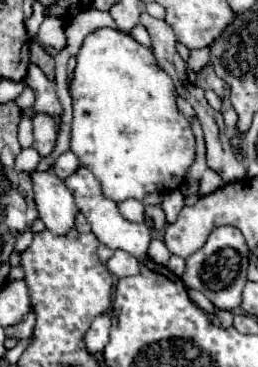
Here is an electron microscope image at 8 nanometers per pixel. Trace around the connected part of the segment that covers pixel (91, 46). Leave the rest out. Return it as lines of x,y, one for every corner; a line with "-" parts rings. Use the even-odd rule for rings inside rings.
95,29
93,33
89,33
83,39
83,45
81,45
81,49
77,53
77,65
75,65
73,83
71,83
71,97
73,97
73,121
71,121
71,147
69,149
77,155
79,163
85,165
95,175
95,179
101,183
103,197
113,199
117,203
121,203
121,201
125,201
129,197
141,201
149,193
161,193
161,195
171,193
171,191
179,189
187,181
187,171
189,171
191,163
195,161
195,135
193,135
191,125
185,119
185,115
177,111
175,85
173,85
171,77
167,77
167,73
157,65
151,49
139,45
131,35
125,35
125,33
117,31
117,29

